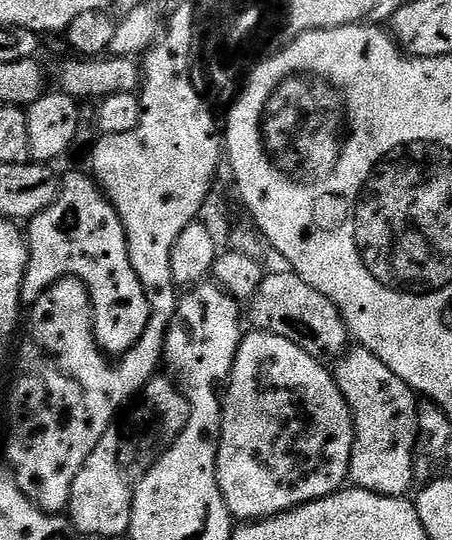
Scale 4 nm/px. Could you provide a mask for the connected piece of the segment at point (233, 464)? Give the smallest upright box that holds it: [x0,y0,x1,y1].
[216,332,354,520]

